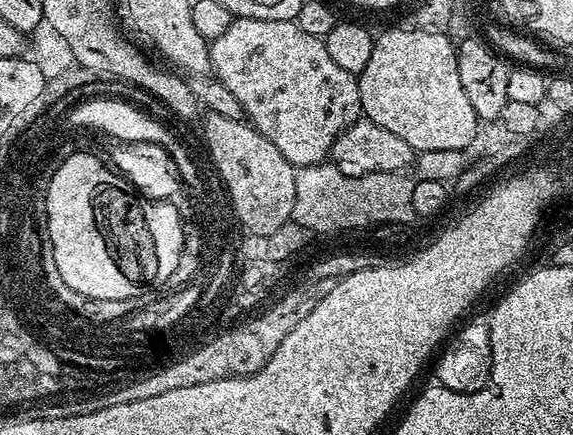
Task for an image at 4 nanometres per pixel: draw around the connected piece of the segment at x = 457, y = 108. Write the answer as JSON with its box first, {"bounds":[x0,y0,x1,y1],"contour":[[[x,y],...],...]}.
{"bounds":[357,26,479,152],"contour":[[[394,26],[394,31],[378,34],[373,40],[371,57],[367,60],[367,69],[363,69],[357,80],[361,94],[361,109],[364,118],[383,125],[383,129],[403,137],[414,152],[459,149],[465,151],[468,143],[477,135],[479,120],[467,93],[463,93],[463,81],[459,81],[457,68],[457,49],[454,40],[448,34],[439,32],[408,31],[401,26]]]}

